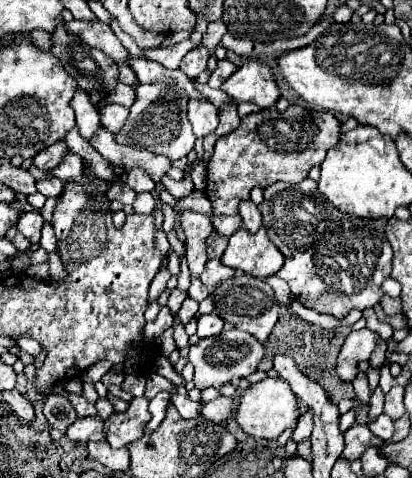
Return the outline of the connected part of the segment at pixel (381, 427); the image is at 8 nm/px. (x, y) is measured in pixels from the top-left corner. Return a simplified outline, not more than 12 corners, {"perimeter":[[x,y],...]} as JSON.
{"perimeter":[[385,413],[369,421],[371,433],[383,441],[393,435],[393,421]]}

